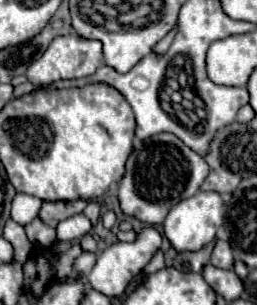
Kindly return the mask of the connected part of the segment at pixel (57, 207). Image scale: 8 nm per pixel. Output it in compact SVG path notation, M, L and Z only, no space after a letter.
M78 199L78 201L44 201L42 209L40 209L40 217L50 227L56 227L62 219L82 213L84 207L86 207L86 201L82 201L82 199Z

